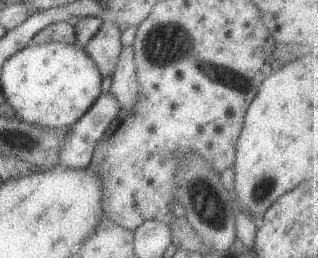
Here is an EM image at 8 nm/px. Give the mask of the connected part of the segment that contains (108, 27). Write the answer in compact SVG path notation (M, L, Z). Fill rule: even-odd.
M102 22L97 33L85 43L82 49L89 55L101 77L109 77L115 69L115 61L121 51L120 32L115 24Z

